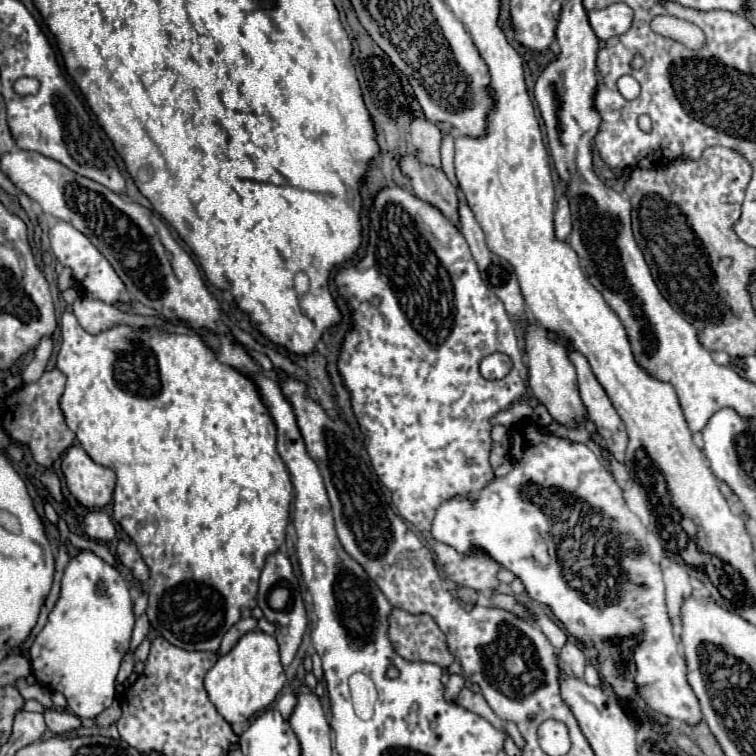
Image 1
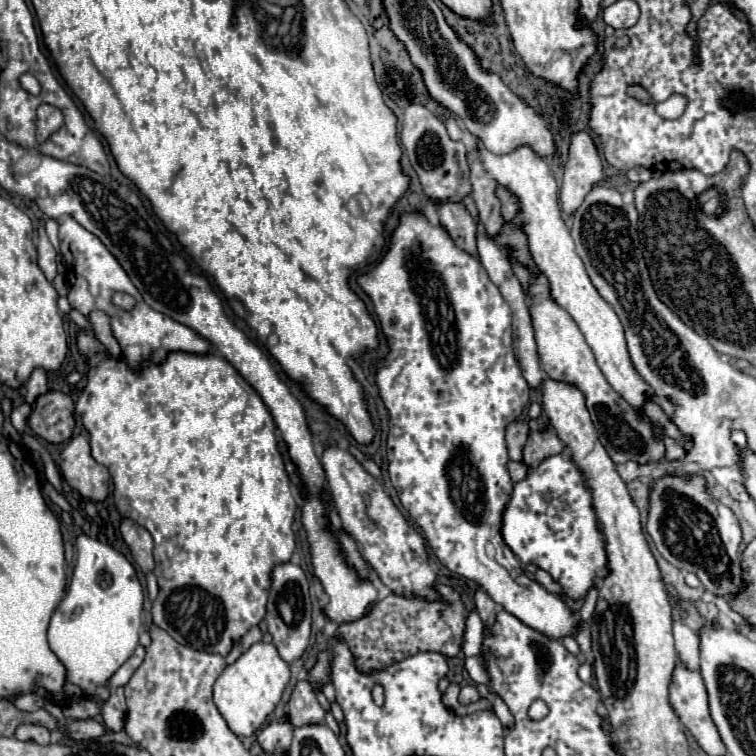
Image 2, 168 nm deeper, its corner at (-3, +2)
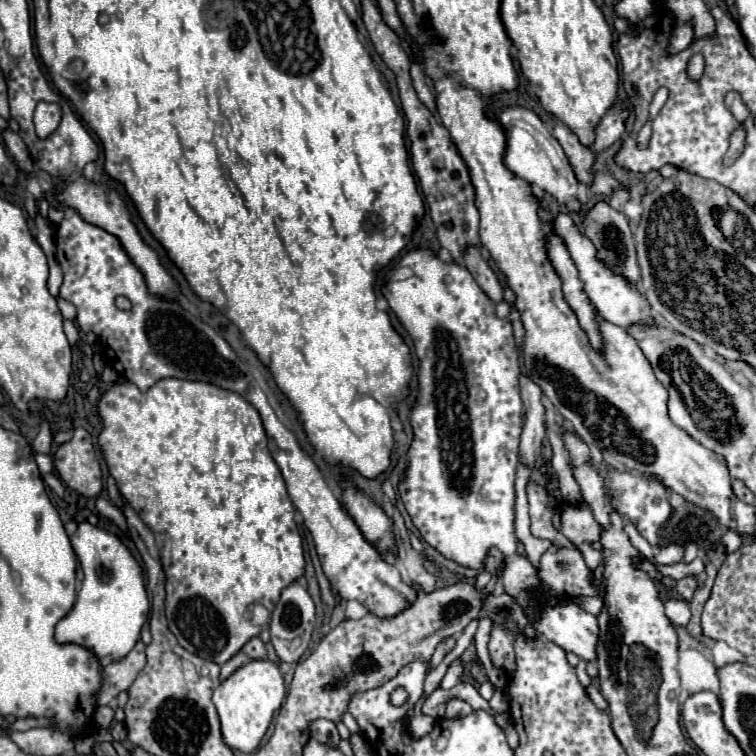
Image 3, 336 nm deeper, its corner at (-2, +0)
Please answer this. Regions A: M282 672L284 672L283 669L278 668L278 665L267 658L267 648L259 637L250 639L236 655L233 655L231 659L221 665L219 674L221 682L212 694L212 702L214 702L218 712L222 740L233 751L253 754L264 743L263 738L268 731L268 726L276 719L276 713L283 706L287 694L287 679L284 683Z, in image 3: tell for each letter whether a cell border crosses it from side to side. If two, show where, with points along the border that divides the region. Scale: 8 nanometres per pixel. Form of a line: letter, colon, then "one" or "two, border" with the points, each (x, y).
A: two, border (266, 659), (250, 660), (221, 682)

